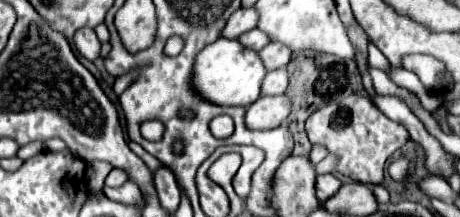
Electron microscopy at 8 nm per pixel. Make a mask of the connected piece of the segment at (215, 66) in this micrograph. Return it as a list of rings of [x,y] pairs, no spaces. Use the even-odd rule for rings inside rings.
[[[218,38],[216,42],[208,44],[196,56],[192,68],[192,90],[200,94],[204,100],[218,104],[218,106],[250,106],[254,100],[260,98],[260,84],[266,76],[264,64],[254,50],[240,46],[238,40]]]

